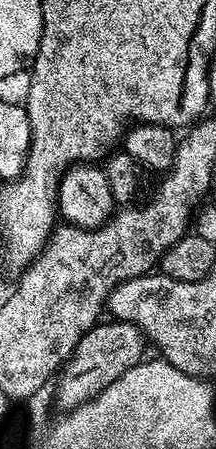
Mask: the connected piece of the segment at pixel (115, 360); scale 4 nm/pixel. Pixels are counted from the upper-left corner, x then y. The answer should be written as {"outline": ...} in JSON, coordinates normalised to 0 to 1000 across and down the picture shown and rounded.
{"outline":[[[500,713],[500,724],[444,719],[356,764],[329,802],[292,815],[273,849],[278,904],[343,906],[426,893],[486,862],[505,862],[579,826],[597,826],[667,802],[671,744],[657,733],[593,715]]]}

